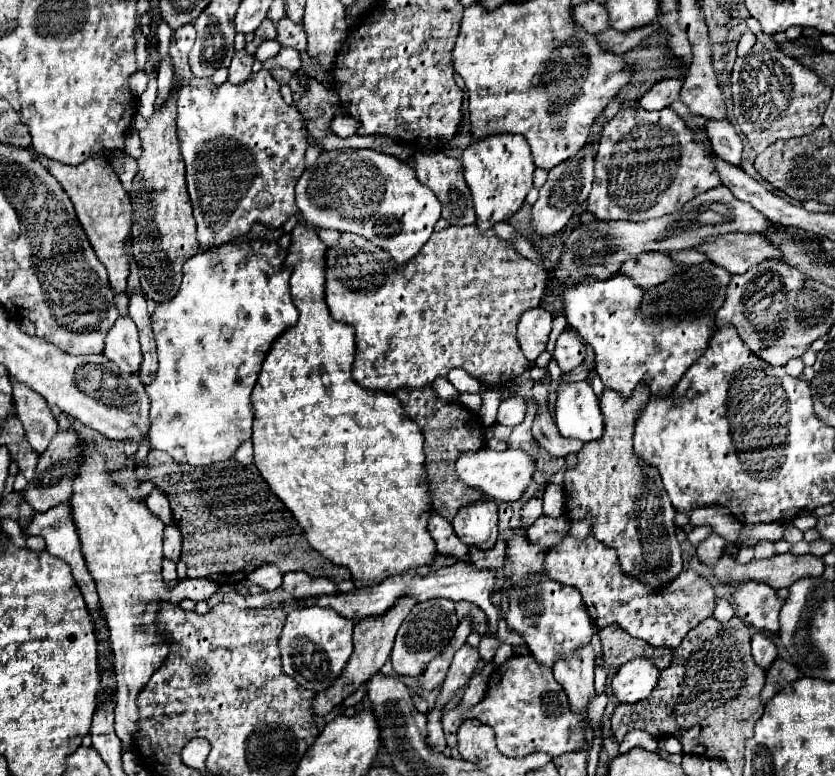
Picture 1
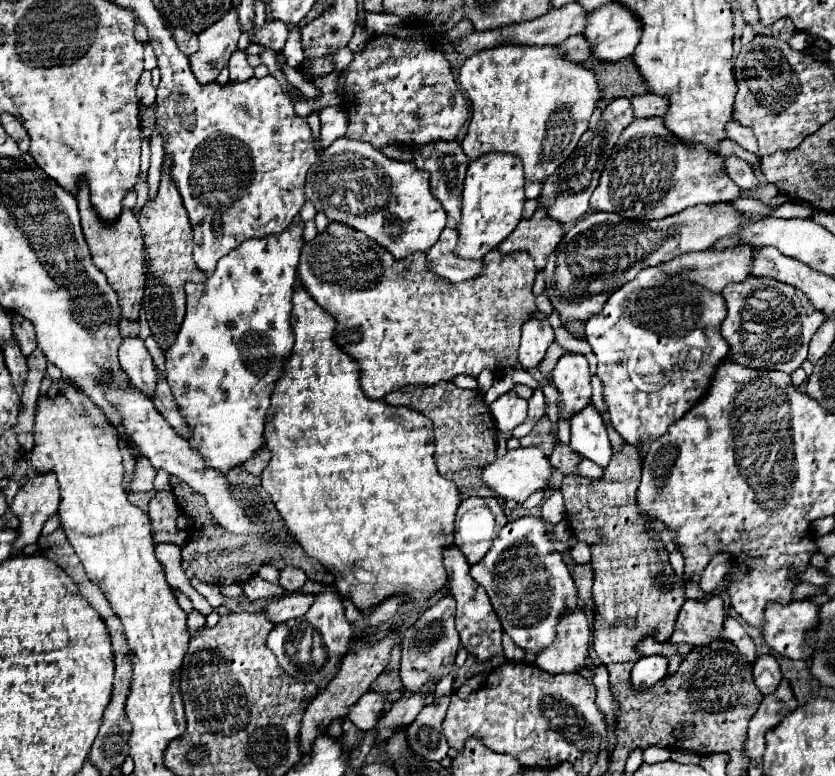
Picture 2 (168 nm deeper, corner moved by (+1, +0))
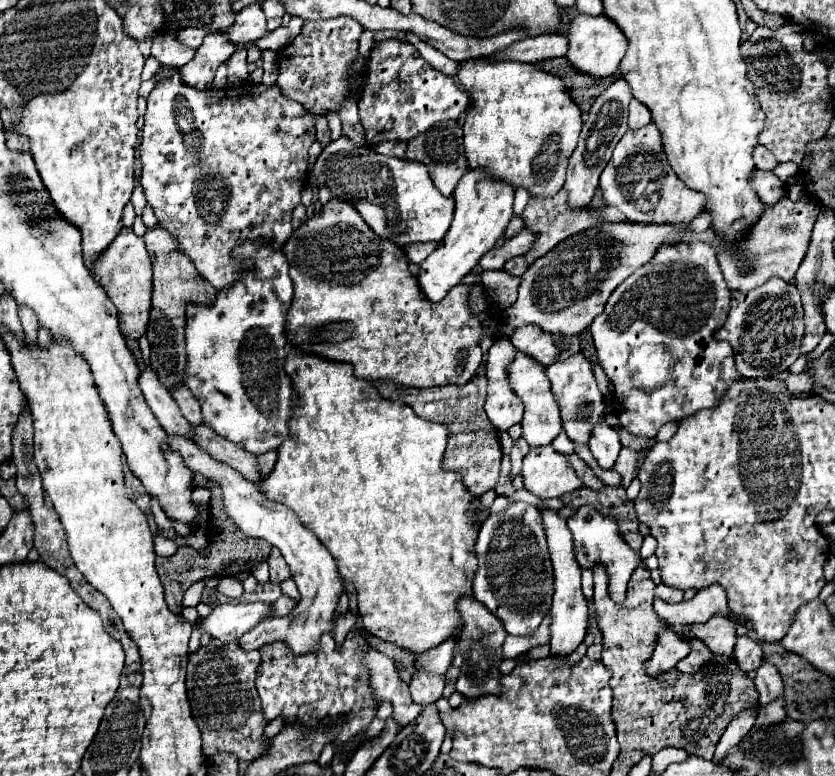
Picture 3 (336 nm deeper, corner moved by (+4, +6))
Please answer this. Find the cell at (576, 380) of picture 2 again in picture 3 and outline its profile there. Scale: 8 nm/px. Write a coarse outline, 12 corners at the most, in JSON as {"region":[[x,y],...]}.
{"region":[[583,354],[551,364],[565,434],[587,444],[605,398]]}

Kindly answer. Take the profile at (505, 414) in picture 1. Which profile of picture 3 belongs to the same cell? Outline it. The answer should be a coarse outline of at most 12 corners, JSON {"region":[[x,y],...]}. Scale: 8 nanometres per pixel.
{"region":[[495,340],[485,376],[485,412],[505,432],[519,424],[523,408],[507,382],[515,348]]}

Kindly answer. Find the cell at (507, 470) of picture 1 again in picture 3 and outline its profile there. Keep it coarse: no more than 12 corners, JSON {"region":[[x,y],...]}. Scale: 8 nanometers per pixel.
{"region":[[551,446],[523,460],[525,488],[561,498],[583,488],[569,458]]}

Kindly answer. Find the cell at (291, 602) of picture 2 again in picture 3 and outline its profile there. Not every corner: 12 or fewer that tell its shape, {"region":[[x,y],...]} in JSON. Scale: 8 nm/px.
{"region":[[221,604],[197,628],[239,640],[269,614],[269,604]]}

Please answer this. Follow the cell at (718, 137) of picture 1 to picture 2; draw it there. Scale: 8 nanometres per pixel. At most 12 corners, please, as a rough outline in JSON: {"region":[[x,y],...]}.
{"region":[[724,158],[726,174],[744,190],[758,186],[752,166]]}

